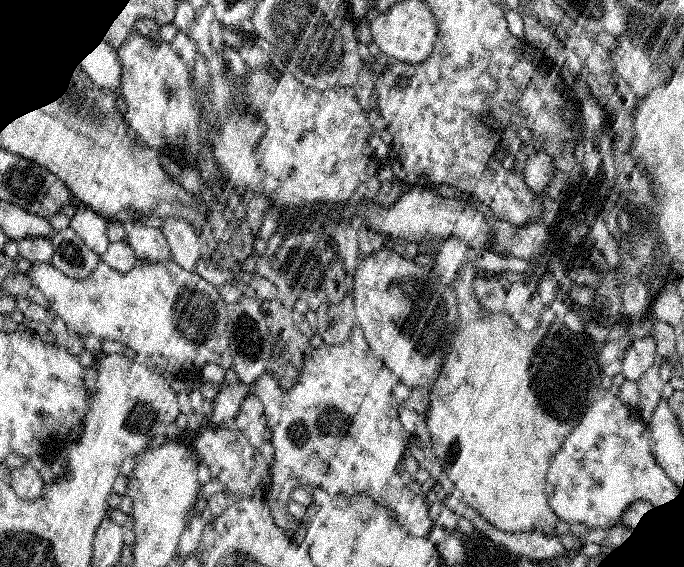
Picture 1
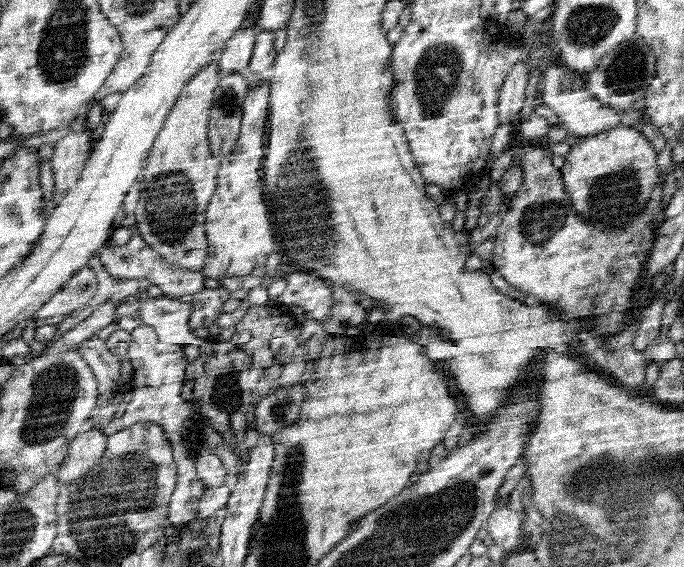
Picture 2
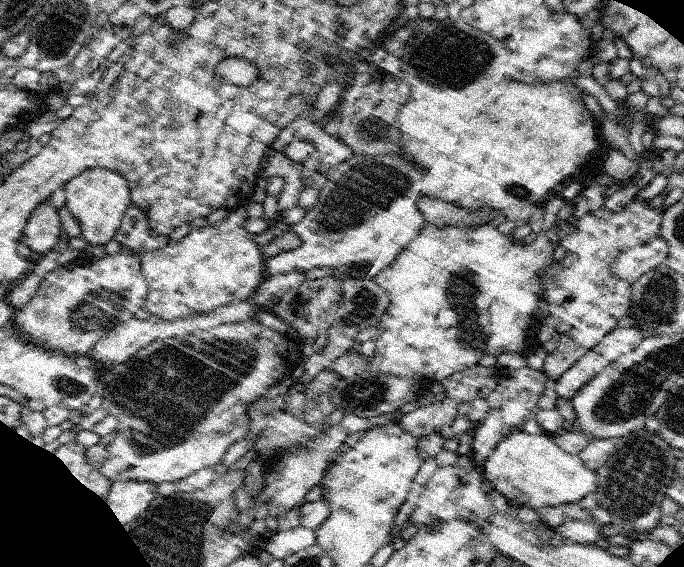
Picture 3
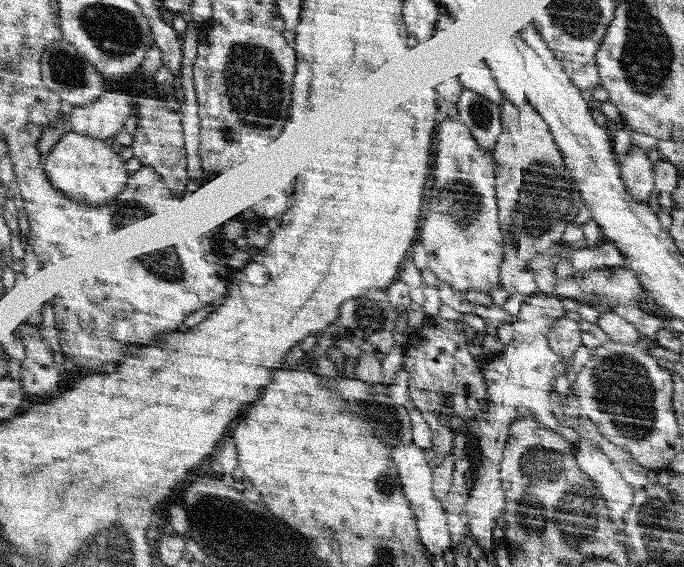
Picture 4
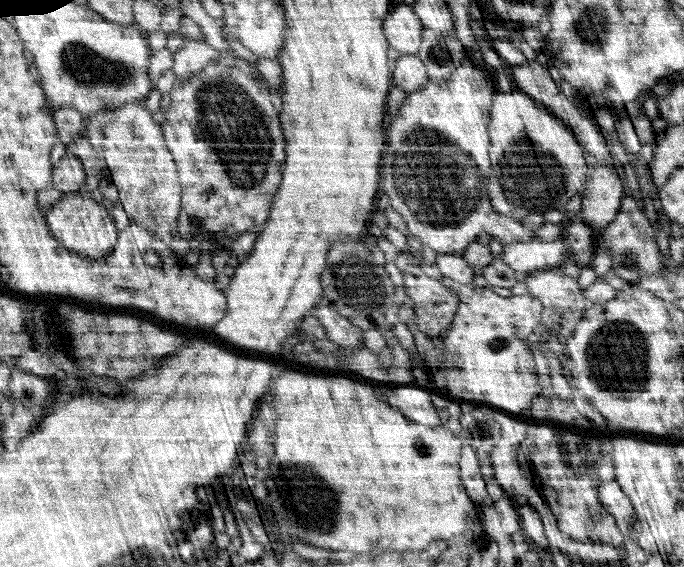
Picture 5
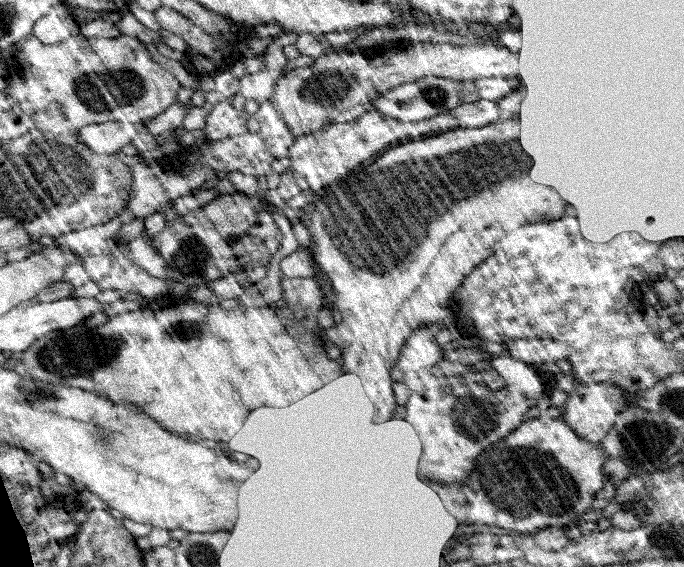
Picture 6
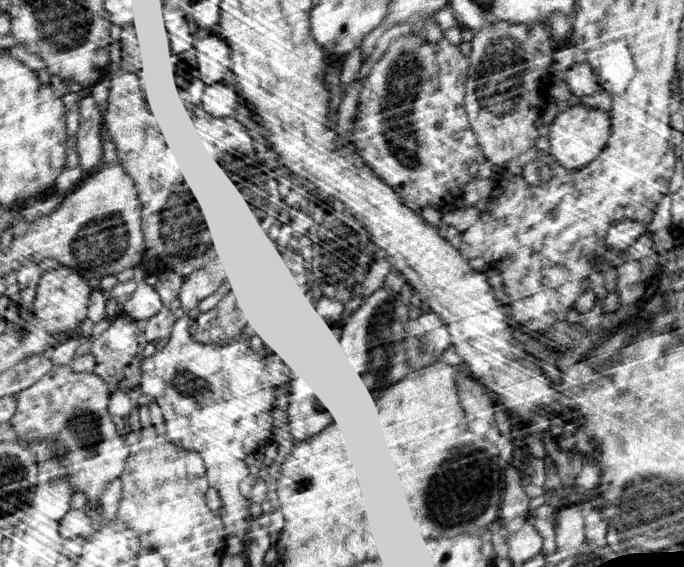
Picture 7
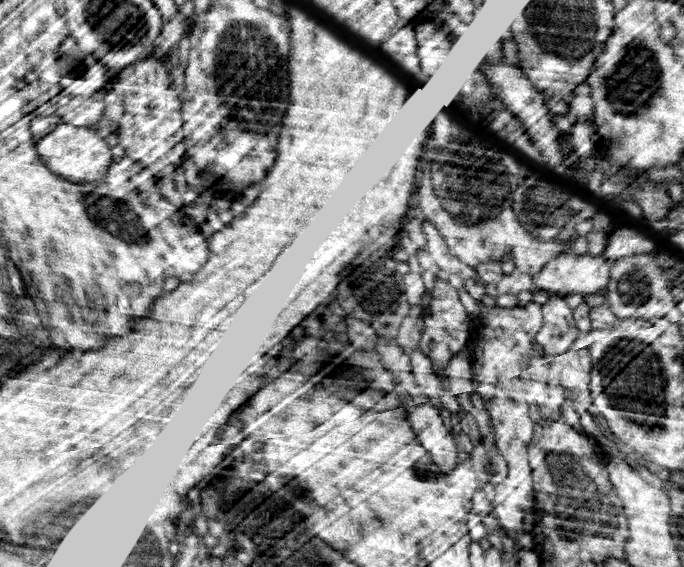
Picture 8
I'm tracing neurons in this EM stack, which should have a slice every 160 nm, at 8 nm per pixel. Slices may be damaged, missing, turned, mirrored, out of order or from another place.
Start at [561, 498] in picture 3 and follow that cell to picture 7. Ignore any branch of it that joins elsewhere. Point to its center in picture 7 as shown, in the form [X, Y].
[61, 303]

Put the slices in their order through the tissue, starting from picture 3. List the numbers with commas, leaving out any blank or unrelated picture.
3, 1, 7, 5, 8, 4, 2, 6

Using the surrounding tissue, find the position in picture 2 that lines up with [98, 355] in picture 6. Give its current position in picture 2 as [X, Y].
[289, 534]

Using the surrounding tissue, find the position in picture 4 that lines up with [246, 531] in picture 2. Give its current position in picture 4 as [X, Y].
[425, 547]

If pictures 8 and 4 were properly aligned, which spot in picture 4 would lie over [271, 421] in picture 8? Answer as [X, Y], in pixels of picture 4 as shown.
[274, 434]

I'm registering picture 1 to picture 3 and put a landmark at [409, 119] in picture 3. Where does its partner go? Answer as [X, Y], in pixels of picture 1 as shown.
[496, 343]

